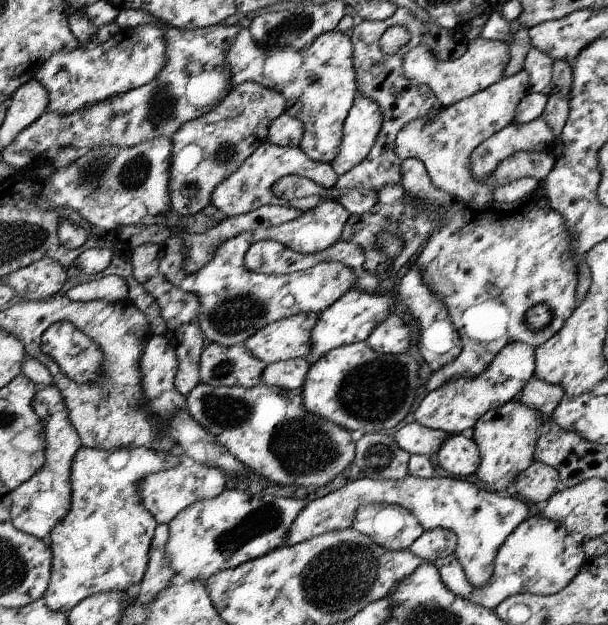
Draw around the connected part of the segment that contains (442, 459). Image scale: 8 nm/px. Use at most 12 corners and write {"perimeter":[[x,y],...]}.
{"perimeter":[[449,434],[437,463],[457,477],[475,475],[481,463],[477,444]]}

